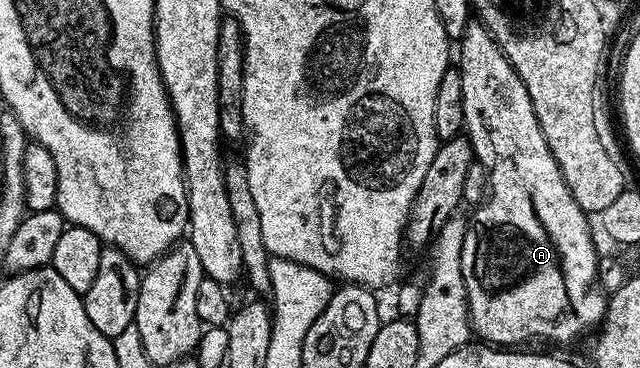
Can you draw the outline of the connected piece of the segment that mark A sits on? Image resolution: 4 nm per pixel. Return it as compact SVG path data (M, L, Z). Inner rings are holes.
M472 23L465 27L461 40L458 42L459 45L459 62L457 62L457 68L459 74L461 75L461 95L465 99L465 136L471 143L471 150L475 153L475 161L482 165L487 174L487 184L489 188L486 190L485 196L481 204L474 210L475 213L471 217L471 222L468 223L467 229L462 230L463 234L463 246L461 247L461 275L465 279L465 291L467 292L467 310L471 316L471 328L473 330L474 336L476 338L482 339L484 342L490 343L495 347L519 347L522 341L552 341L555 345L567 345L570 341L575 341L579 336L582 335L586 329L594 330L596 326L602 322L603 312L607 310L608 298L605 296L602 289L599 288L597 281L597 256L595 257L595 245L591 242L591 229L587 226L587 221L589 221L588 214L584 213L583 208L577 203L577 199L573 199L573 195L569 191L569 187L565 183L565 179L561 175L561 171L557 167L557 159L553 159L553 155L549 151L549 143L545 139L545 135L541 131L539 126L539 120L537 115L533 111L533 103L529 99L529 91L525 87L525 83L521 83L521 79L517 75L517 71L509 63L509 59L501 51L501 47L495 41L495 36L490 33L489 30L482 25L482 23Z

